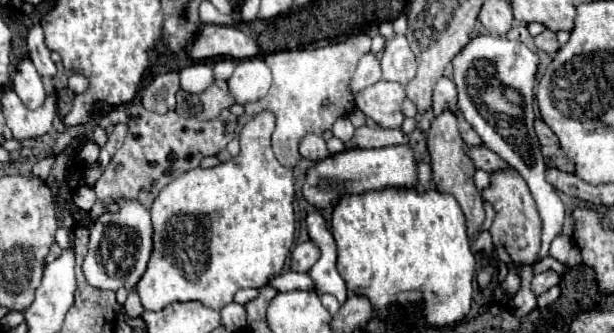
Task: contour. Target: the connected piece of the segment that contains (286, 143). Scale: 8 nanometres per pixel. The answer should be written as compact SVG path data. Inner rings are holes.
M359 33L349 37L347 41L341 43L331 43L321 49L313 51L277 51L267 55L267 65L273 71L273 85L269 93L255 101L255 103L245 103L245 113L239 117L239 125L247 117L253 117L261 113L263 109L269 109L277 117L277 127L273 131L273 153L277 161L283 167L293 169L301 155L297 153L299 141L307 133L321 135L325 129L331 129L335 119L349 115L355 107L355 95L349 87L349 79L355 73L359 57L369 51L371 47L371 37L367 33ZM323 101L329 101L329 107L323 107Z

